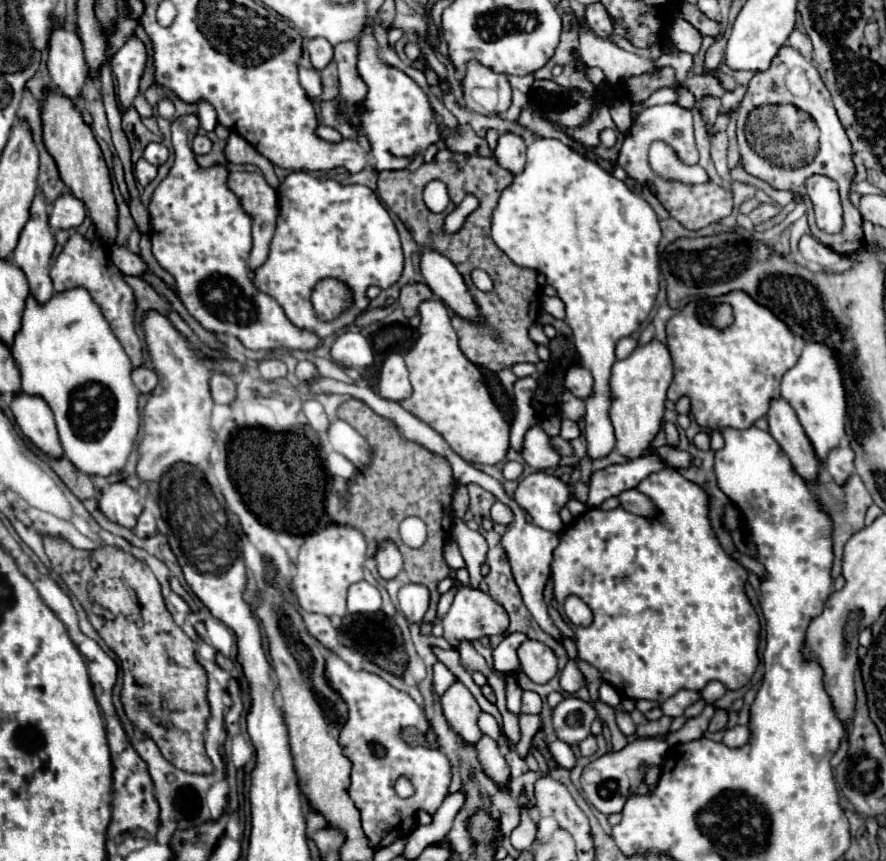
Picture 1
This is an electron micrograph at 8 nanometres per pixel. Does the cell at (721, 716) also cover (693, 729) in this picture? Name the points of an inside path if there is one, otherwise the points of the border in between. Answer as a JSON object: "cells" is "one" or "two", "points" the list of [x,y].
{"cells":"two","points":[[708,731],[708,726],[710,725],[710,720],[713,718],[713,713],[715,709]]}

